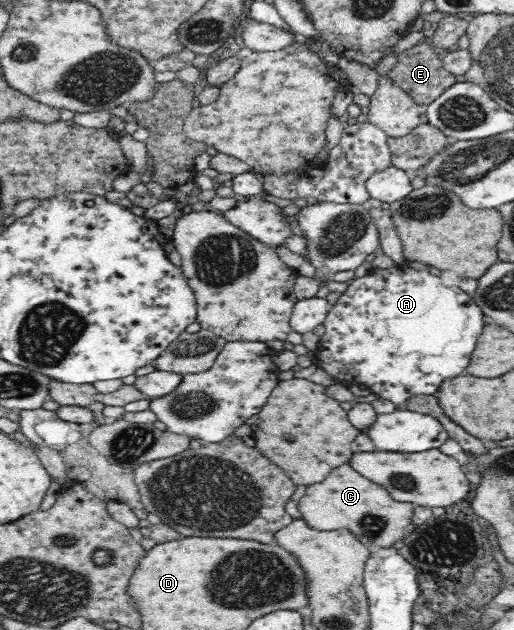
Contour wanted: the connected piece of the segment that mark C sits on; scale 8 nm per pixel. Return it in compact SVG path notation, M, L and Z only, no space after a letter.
M347 463L332 469L327 479L307 486L304 496L297 502L309 528L319 531L347 529L370 551L391 548L408 533L406 529L411 524L414 506L393 501L383 486L363 477Z

